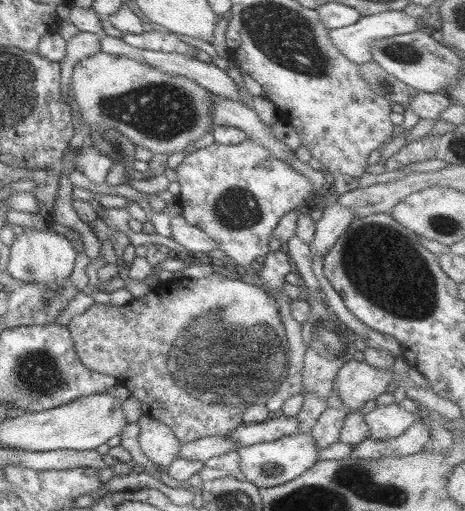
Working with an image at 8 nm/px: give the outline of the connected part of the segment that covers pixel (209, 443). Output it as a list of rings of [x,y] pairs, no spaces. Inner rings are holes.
[[[204,436],[192,442],[181,443],[175,459],[181,458],[204,465],[213,456],[220,456],[225,452],[238,452],[238,450],[239,447],[233,445],[225,436]]]

